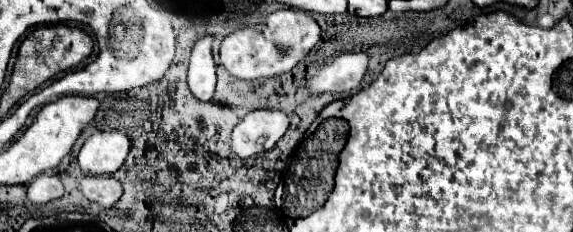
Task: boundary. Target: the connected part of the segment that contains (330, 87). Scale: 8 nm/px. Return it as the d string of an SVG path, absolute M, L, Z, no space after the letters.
M343 53L333 63L325 65L315 77L305 83L309 95L321 93L343 93L359 87L363 75L367 71L367 55L365 53Z

